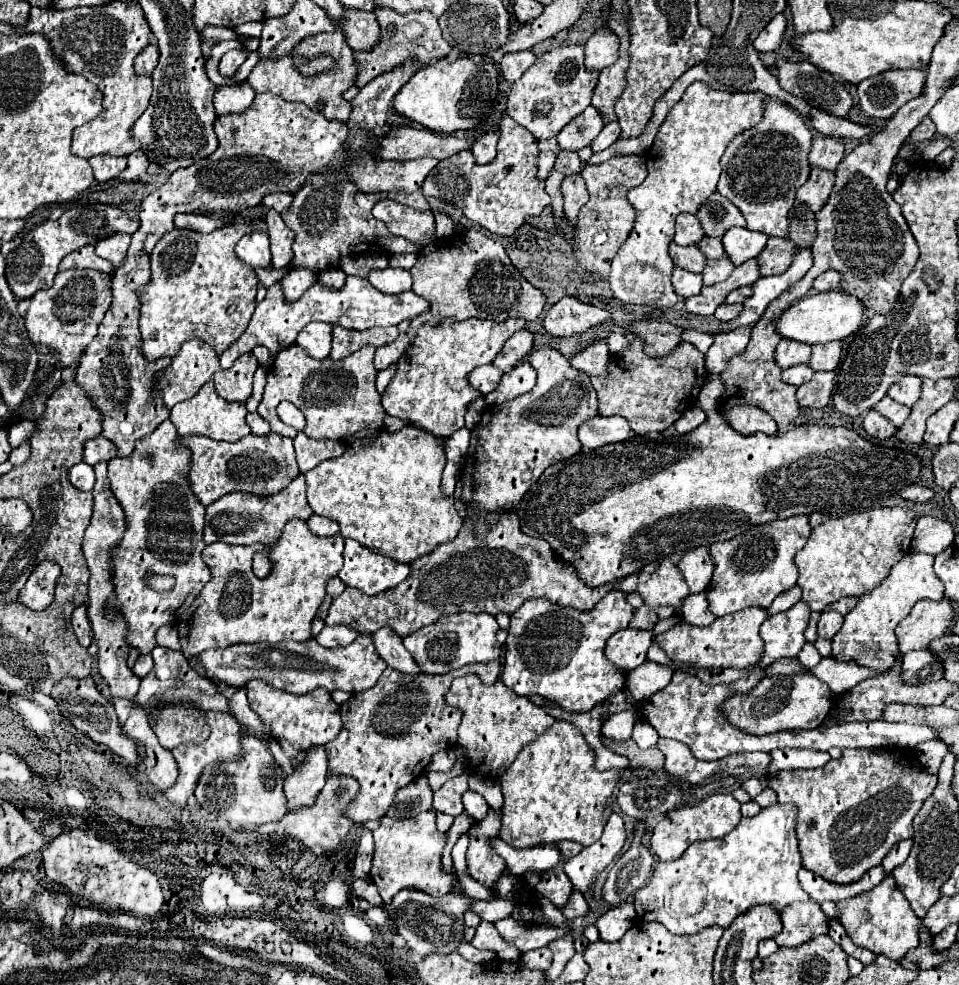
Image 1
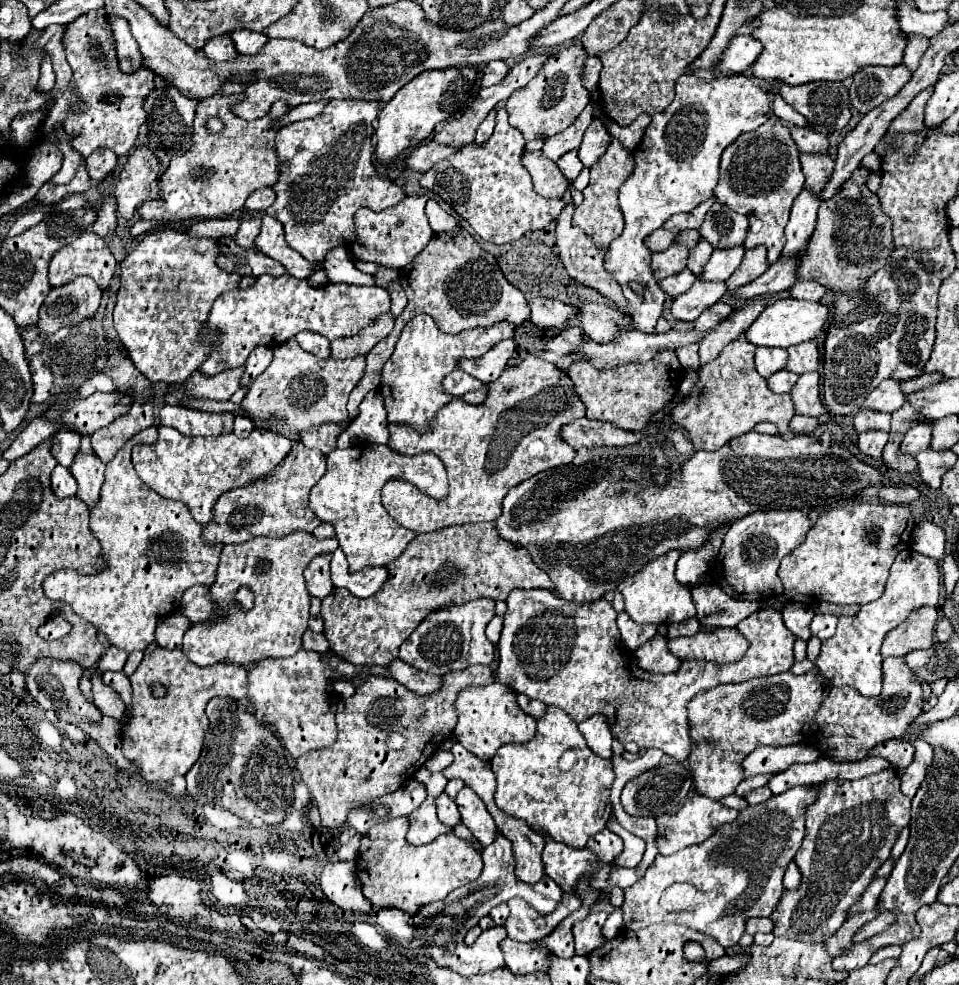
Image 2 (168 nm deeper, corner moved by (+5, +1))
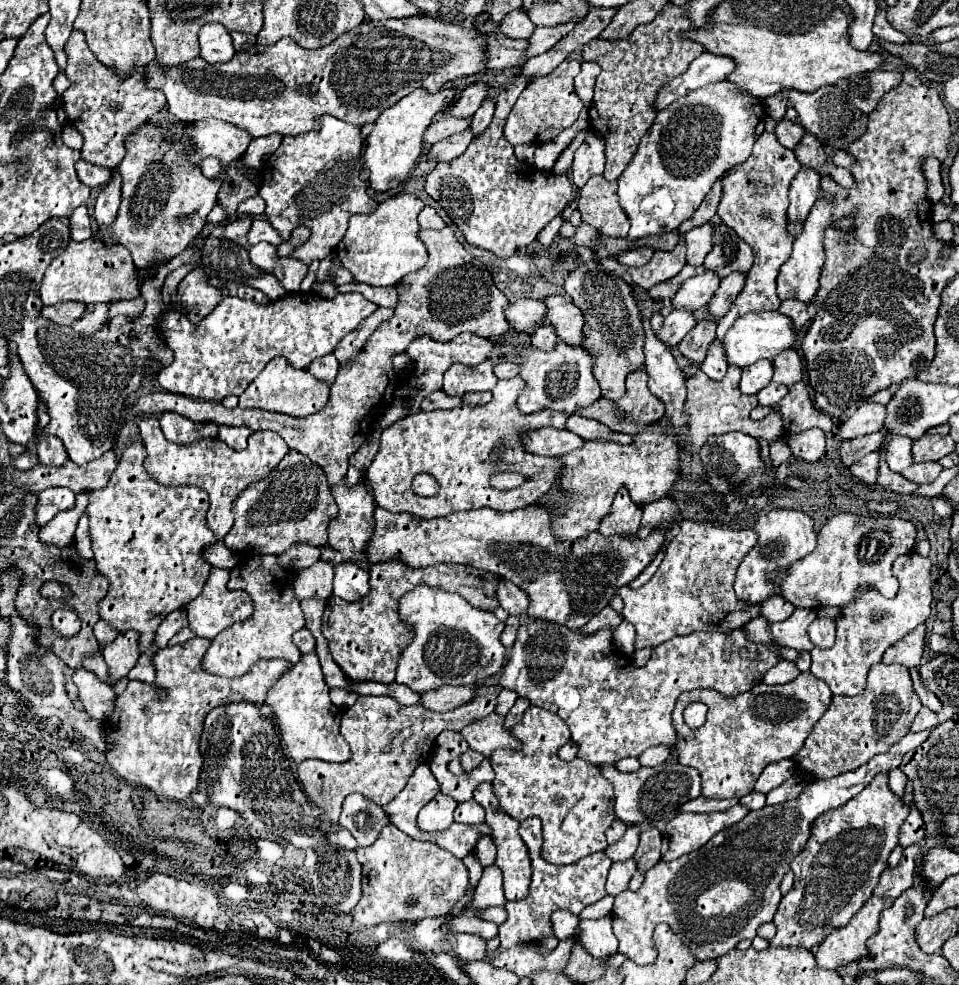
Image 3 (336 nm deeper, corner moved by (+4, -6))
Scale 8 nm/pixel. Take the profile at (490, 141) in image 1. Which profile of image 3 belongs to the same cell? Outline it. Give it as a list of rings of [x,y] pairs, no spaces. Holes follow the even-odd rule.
[[[488,96],[486,100],[484,100],[484,104],[476,110],[476,114],[474,114],[474,118],[472,118],[472,132],[474,134],[480,134],[480,132],[484,132],[484,128],[488,128],[488,124],[490,124],[490,120],[492,120],[492,114],[494,114],[494,100]]]

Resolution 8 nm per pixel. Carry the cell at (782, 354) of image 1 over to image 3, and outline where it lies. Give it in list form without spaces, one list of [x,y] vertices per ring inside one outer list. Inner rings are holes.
[[[760,360],[758,364],[744,368],[742,378],[740,378],[740,392],[746,396],[758,394],[770,382],[770,372],[772,372],[770,360]]]

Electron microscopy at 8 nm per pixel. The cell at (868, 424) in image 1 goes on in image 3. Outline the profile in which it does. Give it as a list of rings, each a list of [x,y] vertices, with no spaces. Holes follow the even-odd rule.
[[[872,452],[870,456],[864,456],[862,460],[854,462],[848,470],[858,482],[872,486],[876,482],[876,474],[878,474],[878,462],[880,462],[880,452]]]

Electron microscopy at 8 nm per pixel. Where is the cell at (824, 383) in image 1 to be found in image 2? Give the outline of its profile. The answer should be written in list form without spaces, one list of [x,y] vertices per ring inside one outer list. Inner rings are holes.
[[[803,373],[795,387],[791,389],[791,399],[795,403],[795,413],[819,417],[825,411],[819,395],[819,373]]]

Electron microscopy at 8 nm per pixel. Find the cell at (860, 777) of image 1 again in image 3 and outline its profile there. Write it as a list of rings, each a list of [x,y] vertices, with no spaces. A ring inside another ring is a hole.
[[[888,772],[874,780],[842,808],[818,816],[806,848],[792,860],[792,890],[782,896],[774,924],[778,928],[770,946],[798,946],[812,950],[830,930],[840,928],[872,896],[880,874],[888,866],[888,854],[898,844],[898,828],[910,808],[888,788]]]

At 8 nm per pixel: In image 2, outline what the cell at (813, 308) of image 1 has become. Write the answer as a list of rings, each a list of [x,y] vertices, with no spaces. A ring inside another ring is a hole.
[[[793,297],[779,299],[773,305],[767,305],[765,311],[755,319],[755,323],[747,329],[747,341],[759,347],[791,347],[811,339],[825,335],[825,327],[831,319],[831,307],[819,301],[799,301]]]

